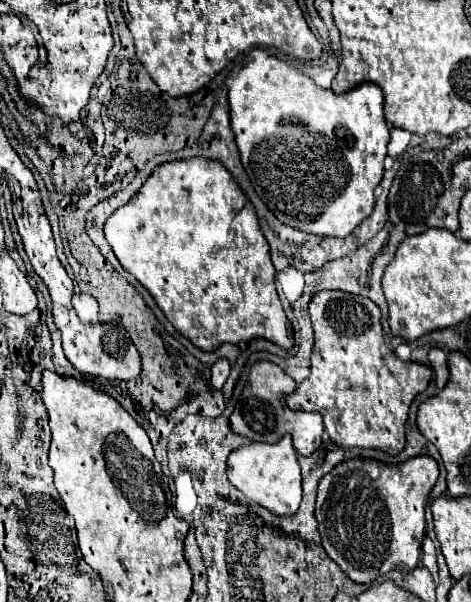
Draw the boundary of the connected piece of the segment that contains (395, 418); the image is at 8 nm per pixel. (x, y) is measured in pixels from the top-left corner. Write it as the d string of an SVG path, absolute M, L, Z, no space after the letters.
M323 290L309 302L315 330L311 374L285 398L291 410L319 412L327 434L341 448L375 448L399 454L405 446L405 420L413 398L431 380L431 368L403 362L385 344L375 302L339 290Z

